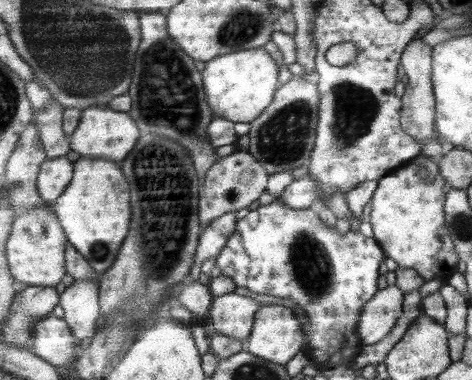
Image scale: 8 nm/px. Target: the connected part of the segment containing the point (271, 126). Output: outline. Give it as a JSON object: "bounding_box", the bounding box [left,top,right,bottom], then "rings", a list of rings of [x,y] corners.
{"bounding_box":[248,76,319,175],"rings":[[[293,76],[277,89],[272,104],[257,119],[250,122],[248,152],[272,175],[296,167],[307,166],[315,147],[318,125],[319,93],[317,85]]]}

